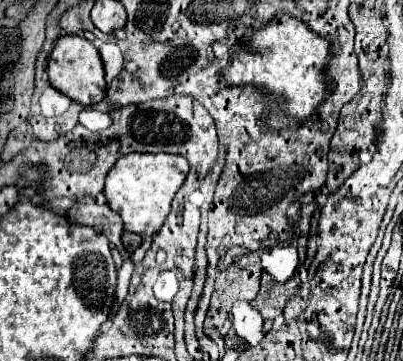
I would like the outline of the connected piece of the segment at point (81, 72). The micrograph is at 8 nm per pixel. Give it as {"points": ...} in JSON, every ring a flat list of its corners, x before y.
{"points":[[66,35,56,41,56,47,52,49,48,57,48,79,50,85,56,87,60,93,70,97,72,101,88,107,94,103,100,103,106,97,106,79,104,79,104,65,102,59,92,45,92,41,78,37,78,35]]}

